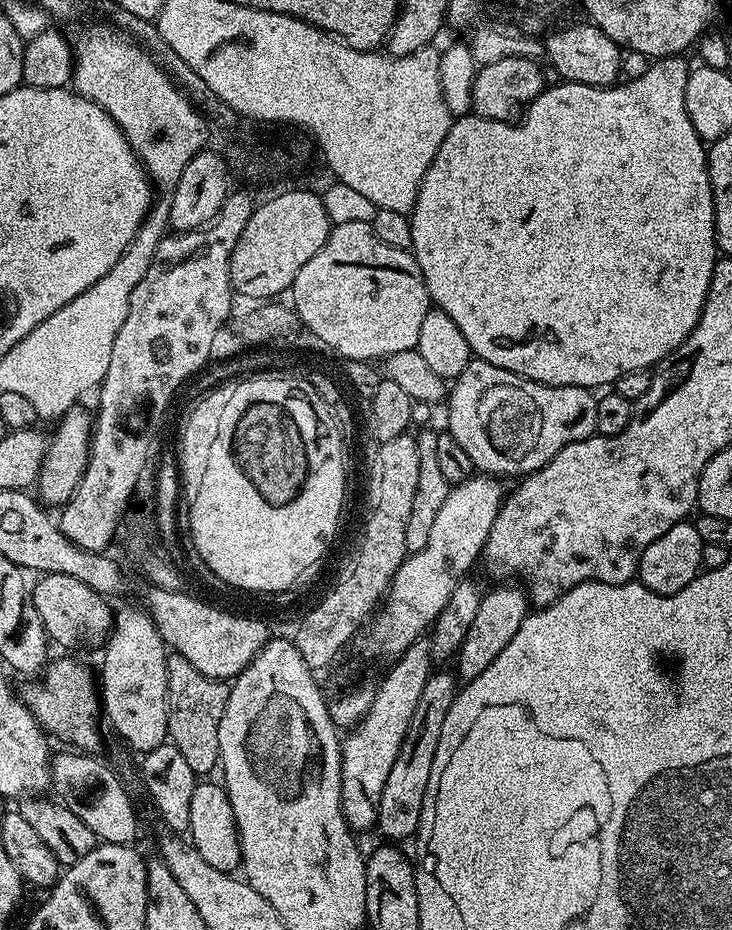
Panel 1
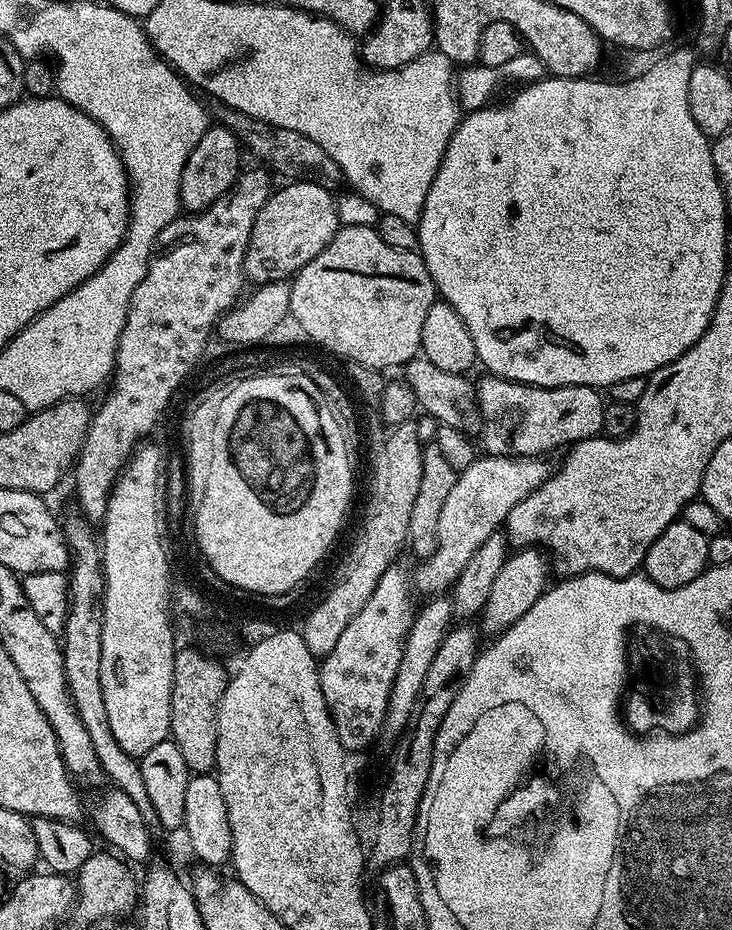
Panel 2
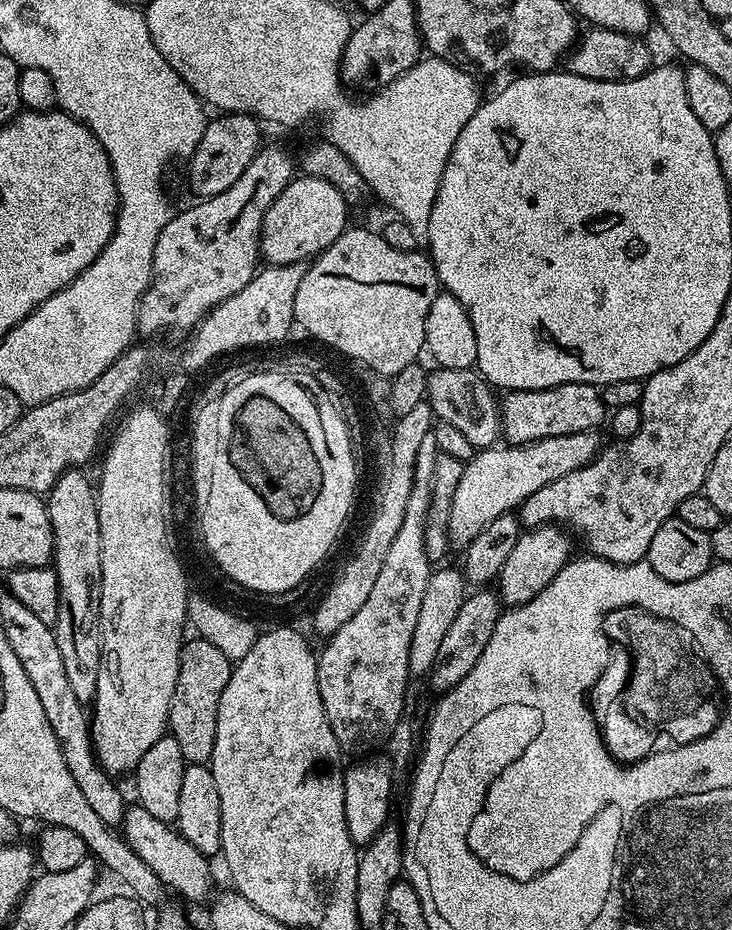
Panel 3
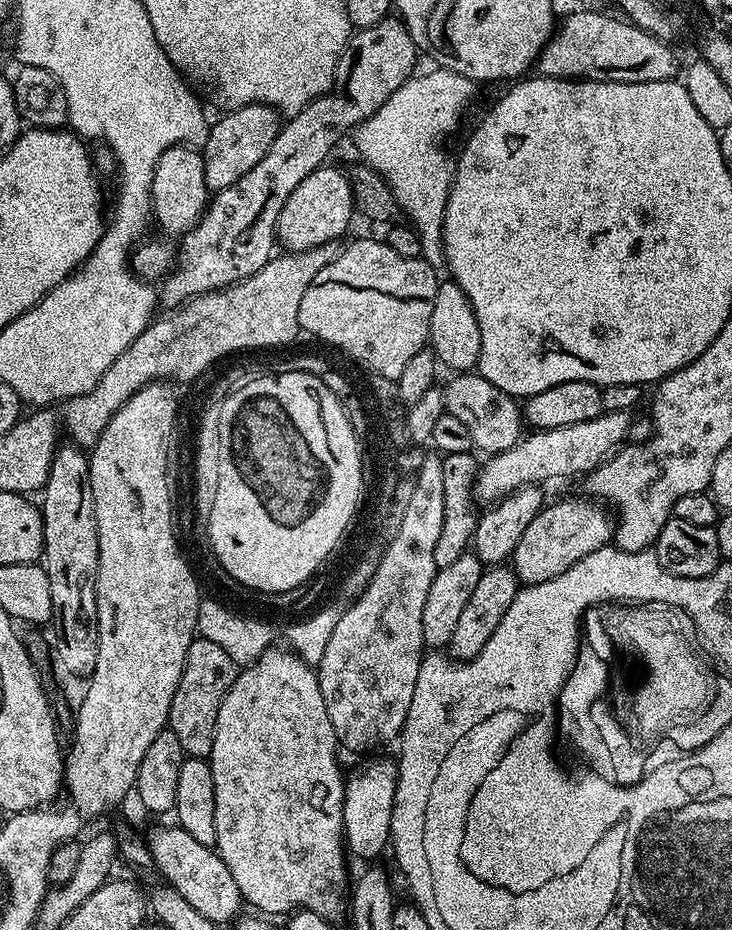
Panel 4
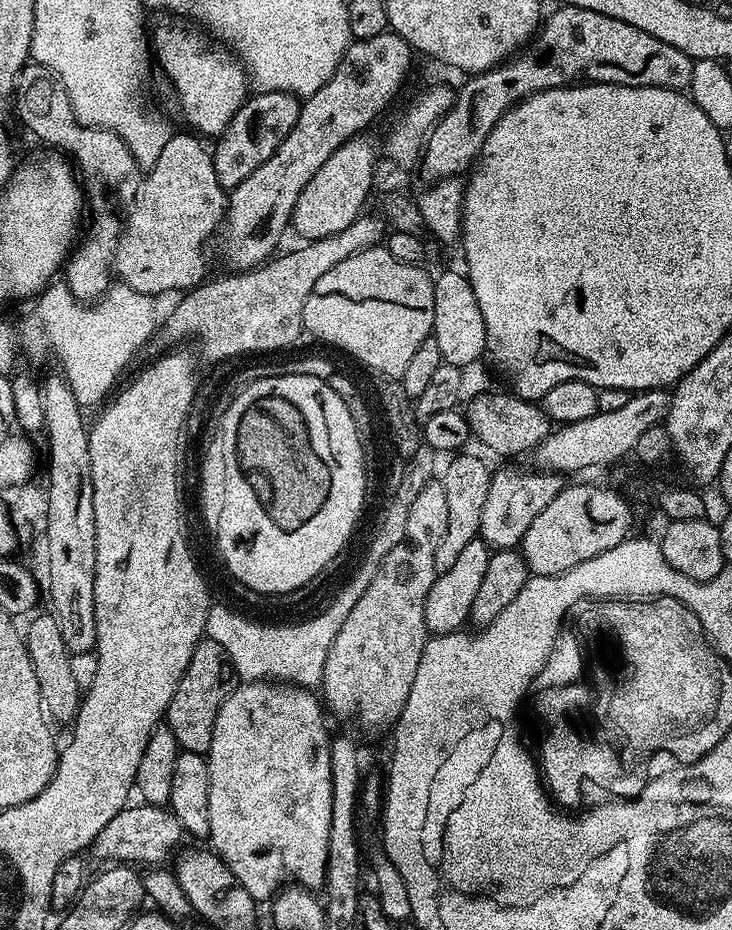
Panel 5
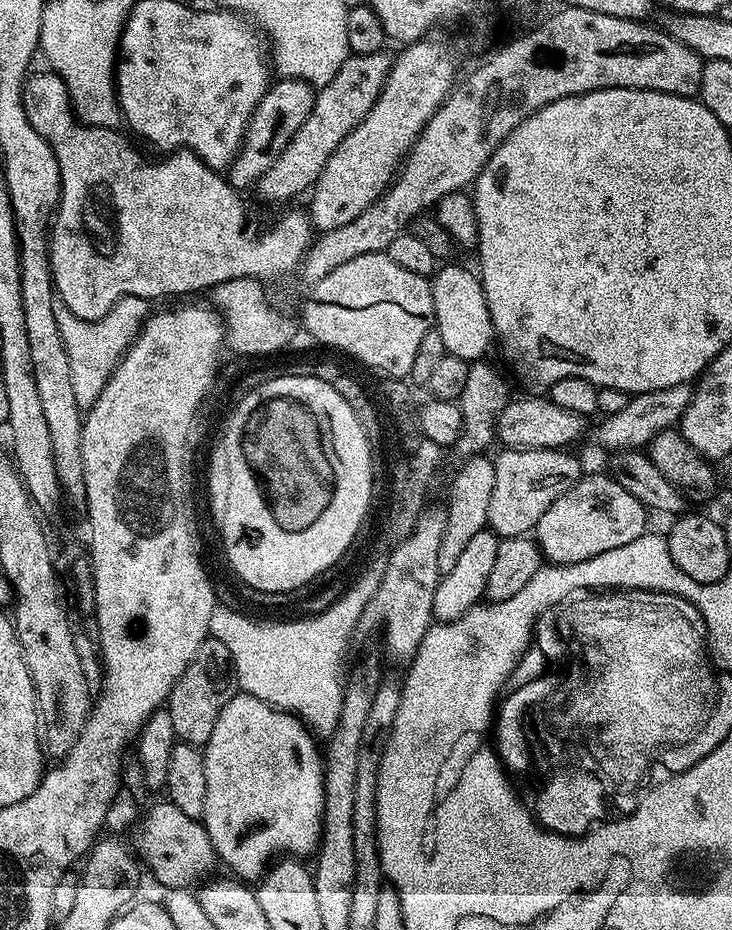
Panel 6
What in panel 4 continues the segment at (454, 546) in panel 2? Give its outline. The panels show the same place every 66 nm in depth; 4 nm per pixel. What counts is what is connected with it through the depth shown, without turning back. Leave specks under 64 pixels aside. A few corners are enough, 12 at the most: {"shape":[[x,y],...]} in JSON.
{"shape":[[632,412],[529,431],[479,465],[491,506],[583,477],[628,440]]}

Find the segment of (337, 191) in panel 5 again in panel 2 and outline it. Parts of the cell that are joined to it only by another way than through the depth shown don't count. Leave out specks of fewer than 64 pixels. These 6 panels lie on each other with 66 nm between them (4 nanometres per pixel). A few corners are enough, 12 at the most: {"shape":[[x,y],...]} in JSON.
{"shape":[[298,180],[262,206],[246,246],[256,286],[287,281],[342,226],[337,197]]}

